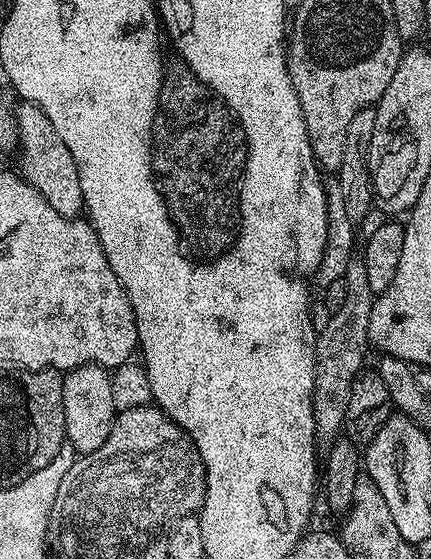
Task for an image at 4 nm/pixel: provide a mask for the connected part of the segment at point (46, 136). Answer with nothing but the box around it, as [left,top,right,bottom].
[16,101,85,218]

